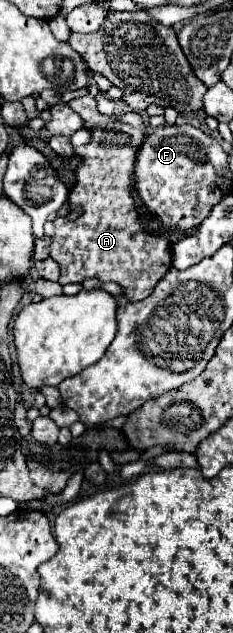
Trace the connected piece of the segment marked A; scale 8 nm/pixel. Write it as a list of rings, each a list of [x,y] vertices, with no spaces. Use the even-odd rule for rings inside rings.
[[[92,96],[74,98],[68,102],[84,120],[90,132],[90,142],[76,148],[80,164],[74,172],[76,184],[70,188],[70,210],[82,208],[76,220],[66,220],[56,226],[50,244],[50,258],[60,264],[60,284],[98,278],[100,282],[116,282],[124,288],[130,300],[144,300],[158,280],[172,268],[172,242],[146,230],[146,222],[134,200],[134,162],[146,138],[146,122],[138,112],[122,116],[104,116],[98,112]]]

